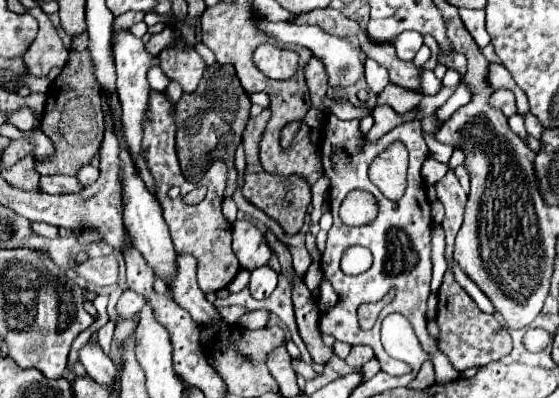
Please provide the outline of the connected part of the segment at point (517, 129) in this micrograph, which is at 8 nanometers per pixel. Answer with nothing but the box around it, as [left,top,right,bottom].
[508,115,528,141]

